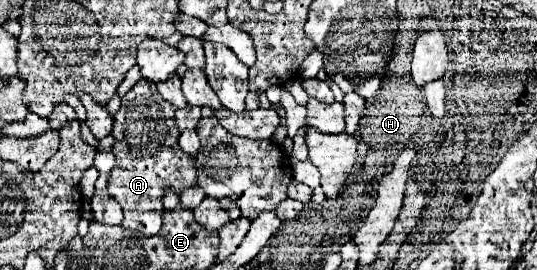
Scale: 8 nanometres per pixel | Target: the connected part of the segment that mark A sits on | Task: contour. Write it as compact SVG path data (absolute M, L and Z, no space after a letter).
M145 79L137 81L137 85L123 97L121 109L115 113L113 125L113 149L115 167L109 173L107 191L125 211L123 227L135 229L143 235L153 235L161 229L163 219L163 195L173 189L181 193L189 189L197 181L195 159L181 155L177 147L179 131L173 119L175 107L157 95L153 83Z

